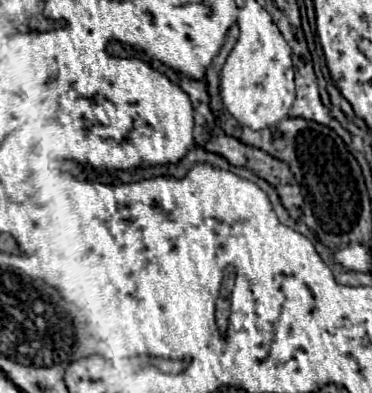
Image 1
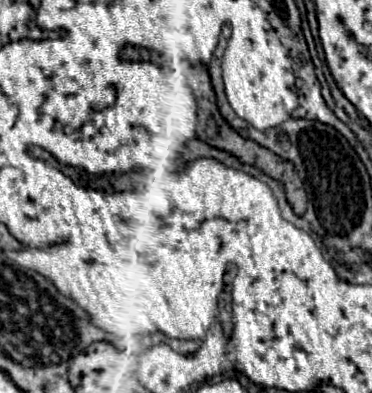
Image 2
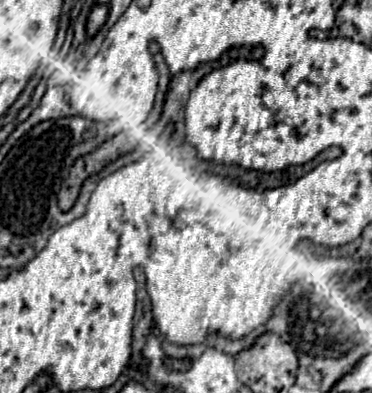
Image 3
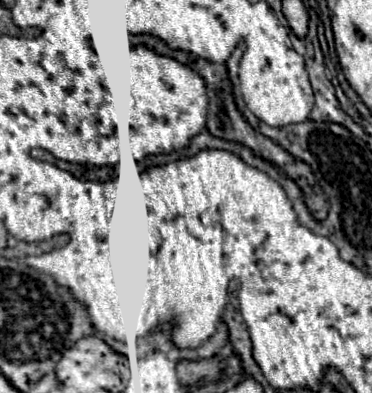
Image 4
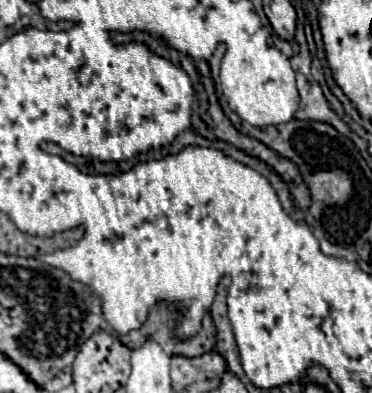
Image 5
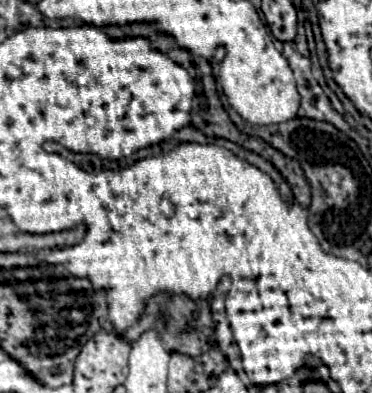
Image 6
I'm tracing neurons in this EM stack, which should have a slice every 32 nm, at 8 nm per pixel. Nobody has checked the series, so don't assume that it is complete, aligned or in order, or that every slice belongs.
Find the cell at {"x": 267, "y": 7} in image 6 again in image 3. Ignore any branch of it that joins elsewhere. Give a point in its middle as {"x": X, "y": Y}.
{"x": 97, "y": 15}

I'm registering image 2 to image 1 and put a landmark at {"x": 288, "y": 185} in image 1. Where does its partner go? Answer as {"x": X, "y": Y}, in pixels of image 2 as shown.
{"x": 293, "y": 184}

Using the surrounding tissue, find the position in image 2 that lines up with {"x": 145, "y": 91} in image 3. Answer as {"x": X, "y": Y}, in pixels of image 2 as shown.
{"x": 234, "y": 80}

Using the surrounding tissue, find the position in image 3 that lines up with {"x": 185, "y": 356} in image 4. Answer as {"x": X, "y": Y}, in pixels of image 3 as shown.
{"x": 187, "y": 350}

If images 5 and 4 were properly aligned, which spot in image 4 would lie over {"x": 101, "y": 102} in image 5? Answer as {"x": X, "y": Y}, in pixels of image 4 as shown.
{"x": 90, "y": 105}

